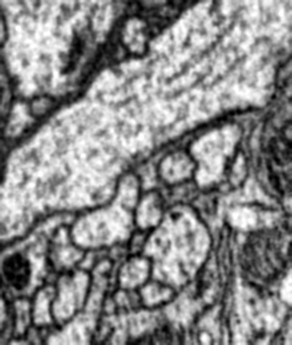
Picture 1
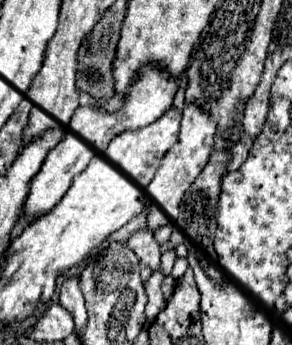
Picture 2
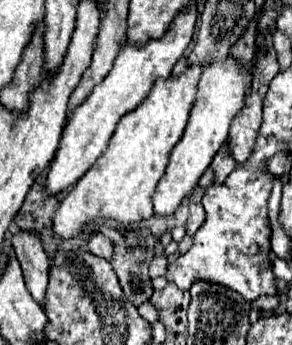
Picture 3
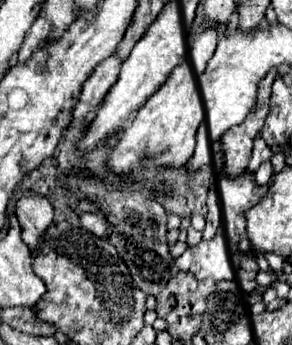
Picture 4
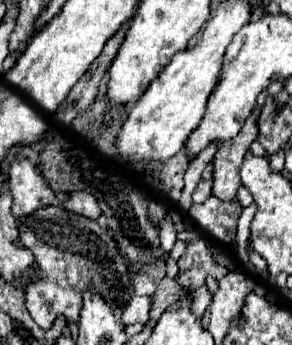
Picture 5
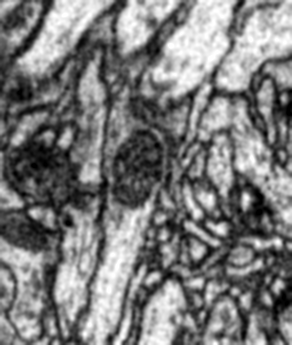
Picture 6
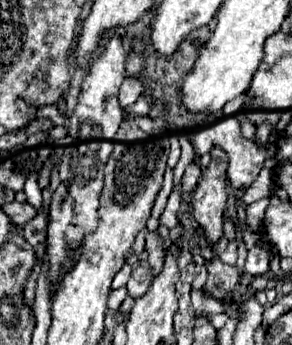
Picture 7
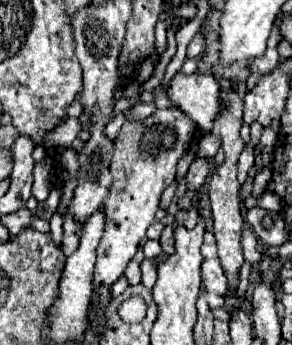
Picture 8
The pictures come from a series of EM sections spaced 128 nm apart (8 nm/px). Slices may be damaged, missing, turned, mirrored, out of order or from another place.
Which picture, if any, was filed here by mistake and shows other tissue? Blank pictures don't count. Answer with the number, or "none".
1

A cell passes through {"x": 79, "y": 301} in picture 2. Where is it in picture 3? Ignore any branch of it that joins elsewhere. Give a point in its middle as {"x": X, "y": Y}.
{"x": 28, "y": 248}

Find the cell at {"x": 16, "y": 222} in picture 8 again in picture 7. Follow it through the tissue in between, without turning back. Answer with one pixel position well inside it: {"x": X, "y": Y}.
{"x": 21, "y": 214}

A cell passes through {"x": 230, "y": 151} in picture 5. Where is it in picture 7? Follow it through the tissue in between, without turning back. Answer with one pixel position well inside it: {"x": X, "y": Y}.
{"x": 209, "y": 202}

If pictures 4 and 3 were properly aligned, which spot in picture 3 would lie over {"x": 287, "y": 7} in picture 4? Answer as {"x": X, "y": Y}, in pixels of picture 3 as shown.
{"x": 284, "y": 8}

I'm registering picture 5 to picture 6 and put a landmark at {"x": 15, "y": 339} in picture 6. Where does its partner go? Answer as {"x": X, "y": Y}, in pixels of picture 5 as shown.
{"x": 28, "y": 327}

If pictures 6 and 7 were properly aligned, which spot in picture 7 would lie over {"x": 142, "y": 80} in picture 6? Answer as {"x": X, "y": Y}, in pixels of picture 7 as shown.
{"x": 152, "y": 114}

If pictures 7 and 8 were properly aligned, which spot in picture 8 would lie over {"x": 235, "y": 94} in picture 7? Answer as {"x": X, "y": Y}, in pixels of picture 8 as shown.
{"x": 240, "y": 65}

